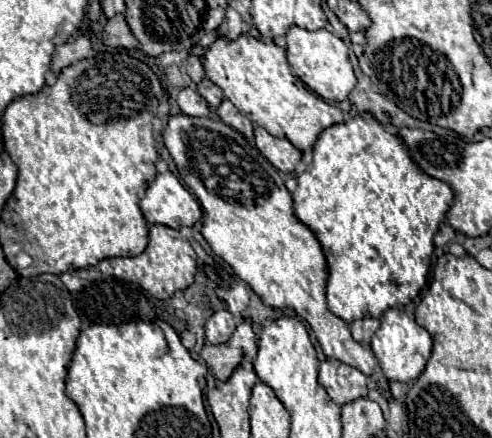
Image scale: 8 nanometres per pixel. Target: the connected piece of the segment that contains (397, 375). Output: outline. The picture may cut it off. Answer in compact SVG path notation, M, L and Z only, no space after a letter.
M393 307L387 309L381 317L381 327L377 329L373 341L371 341L371 349L381 365L383 375L389 381L399 381L399 383L411 383L415 381L421 371L425 369L429 357L431 357L431 349L433 349L433 339L431 335L415 323L415 319L407 317L405 311Z

